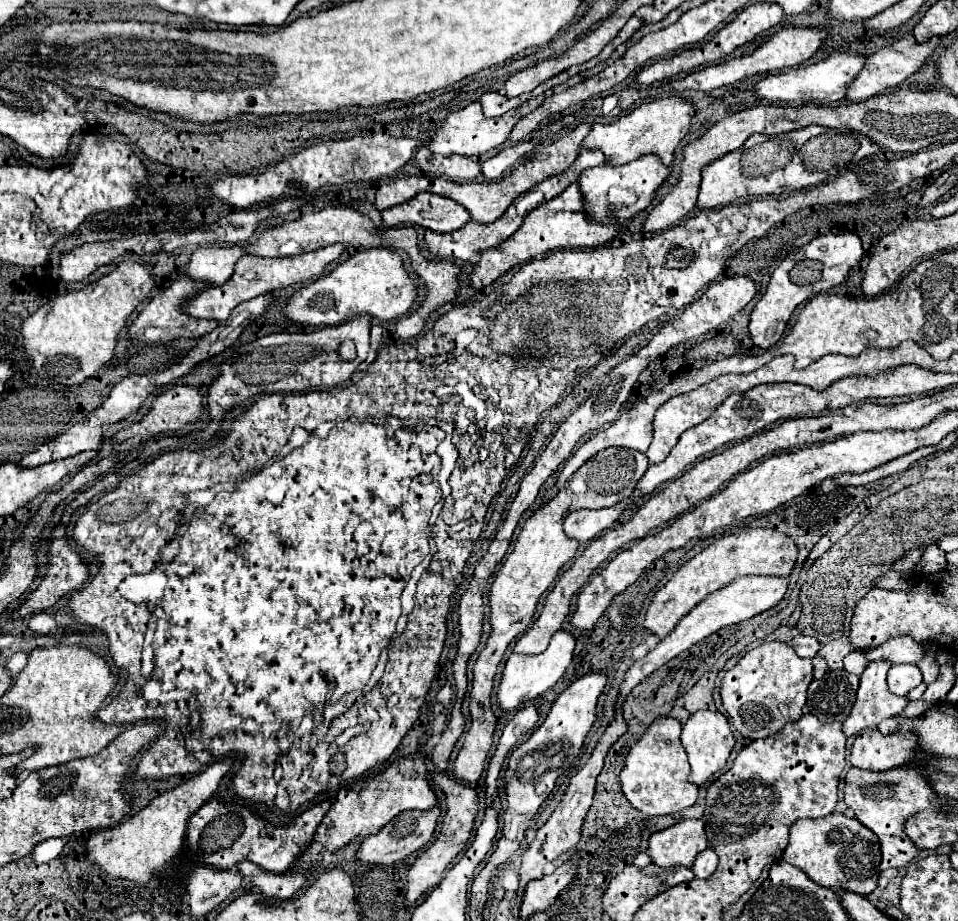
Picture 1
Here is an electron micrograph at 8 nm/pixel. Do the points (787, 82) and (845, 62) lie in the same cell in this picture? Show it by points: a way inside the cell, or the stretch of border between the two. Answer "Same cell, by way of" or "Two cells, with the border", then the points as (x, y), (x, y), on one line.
Same cell, by way of (817, 79)

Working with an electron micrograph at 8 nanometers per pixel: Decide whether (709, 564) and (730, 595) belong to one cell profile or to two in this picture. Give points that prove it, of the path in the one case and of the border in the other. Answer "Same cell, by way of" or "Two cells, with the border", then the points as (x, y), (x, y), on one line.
Two cells, with the border (681, 620), (708, 595), (714, 594), (718, 589), (729, 585), (738, 577), (758, 575), (781, 576)

